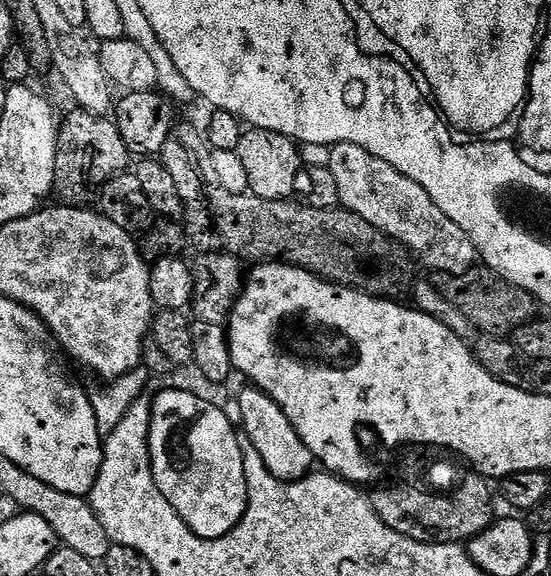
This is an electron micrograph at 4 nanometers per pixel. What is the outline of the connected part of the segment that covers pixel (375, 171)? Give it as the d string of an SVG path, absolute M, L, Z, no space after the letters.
M339 143L332 148L331 170L341 190L341 203L348 210L408 247L422 260L425 258L435 270L445 275L462 275L478 266L479 252L471 236L435 205L423 185L399 173L387 161L354 143Z

